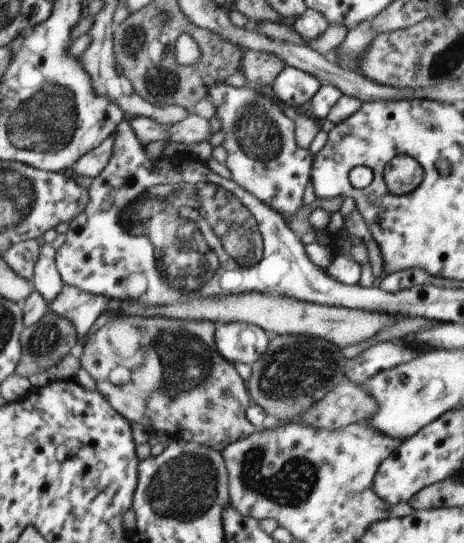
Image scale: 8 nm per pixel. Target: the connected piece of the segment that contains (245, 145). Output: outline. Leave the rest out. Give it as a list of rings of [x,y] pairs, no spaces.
[[[222,81],[210,86],[208,95],[213,98],[212,103],[217,107],[216,115],[222,123],[221,130],[225,133],[222,145],[229,154],[226,165],[233,180],[250,195],[270,206],[285,221],[295,217],[299,209],[304,206],[303,195],[312,179],[314,157],[309,150],[297,146],[294,122],[284,115],[283,106],[279,102],[271,103],[269,97],[263,94],[255,92],[255,87],[249,84],[237,89]]]

